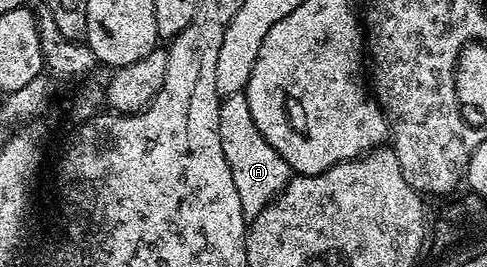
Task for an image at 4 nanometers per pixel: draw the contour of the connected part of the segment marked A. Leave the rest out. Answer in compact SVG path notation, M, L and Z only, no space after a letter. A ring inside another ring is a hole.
M245 92L231 93L221 98L218 106L220 111L220 147L224 151L224 159L228 159L228 171L232 171L232 183L236 183L236 195L240 195L240 207L248 219L260 215L264 207L269 205L282 192L292 176L290 164L279 155L260 135L252 115L248 111Z

